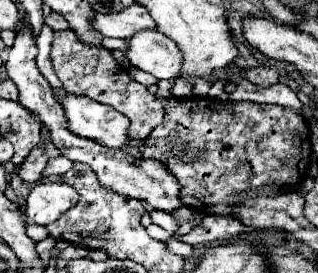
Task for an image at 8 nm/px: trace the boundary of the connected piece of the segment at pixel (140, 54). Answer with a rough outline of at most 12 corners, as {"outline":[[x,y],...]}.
{"outline":[[157,30],[133,34],[129,62],[155,78],[175,78],[181,52]]}

